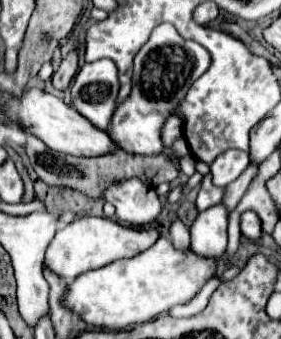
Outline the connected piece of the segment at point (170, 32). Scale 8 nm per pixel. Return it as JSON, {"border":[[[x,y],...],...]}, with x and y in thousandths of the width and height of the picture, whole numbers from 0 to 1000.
{"border":[[[566,74],[523,133],[480,168],[480,215],[473,215],[473,274],[466,286],[416,316],[402,333],[395,369],[381,392],[395,416],[452,445],[488,457],[552,457],[580,440],[573,422],[573,375],[587,351],[609,339],[623,310],[651,298],[680,245],[715,227],[751,192],[751,162],[730,139],[694,121],[651,115],[616,74]]]}

